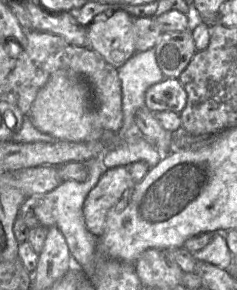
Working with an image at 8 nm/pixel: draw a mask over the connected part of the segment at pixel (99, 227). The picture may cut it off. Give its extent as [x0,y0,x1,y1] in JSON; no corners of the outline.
[83,161,150,237]

